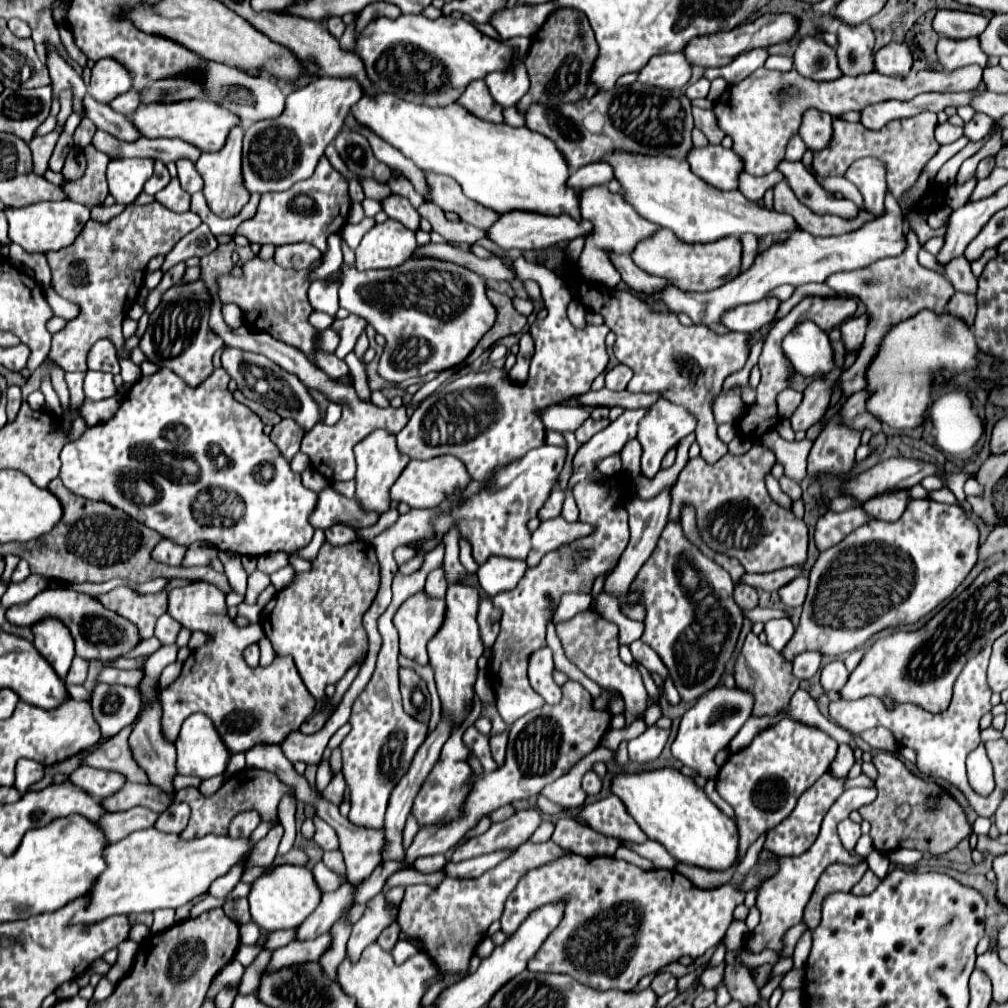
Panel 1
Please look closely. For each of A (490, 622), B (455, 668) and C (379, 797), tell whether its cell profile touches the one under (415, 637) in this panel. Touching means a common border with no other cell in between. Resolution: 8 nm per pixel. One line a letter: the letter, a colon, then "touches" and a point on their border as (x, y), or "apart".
A: apart
B: touches (436, 631)
C: touches (395, 612)

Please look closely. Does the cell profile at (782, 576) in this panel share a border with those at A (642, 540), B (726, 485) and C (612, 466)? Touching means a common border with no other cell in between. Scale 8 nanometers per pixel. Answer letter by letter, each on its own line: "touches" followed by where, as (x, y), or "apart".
A: apart
B: touches (774, 571)
C: apart

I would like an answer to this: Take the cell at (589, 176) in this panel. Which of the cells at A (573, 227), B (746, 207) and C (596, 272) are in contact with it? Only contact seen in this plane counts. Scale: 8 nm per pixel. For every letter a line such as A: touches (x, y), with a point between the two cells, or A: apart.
A: apart
B: touches (609, 165)
C: touches (592, 185)

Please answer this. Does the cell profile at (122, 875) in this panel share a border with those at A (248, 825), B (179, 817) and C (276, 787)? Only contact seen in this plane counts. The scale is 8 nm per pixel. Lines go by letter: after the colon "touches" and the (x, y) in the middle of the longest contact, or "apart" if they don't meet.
A: touches (238, 837)
B: touches (166, 832)
C: touches (202, 835)

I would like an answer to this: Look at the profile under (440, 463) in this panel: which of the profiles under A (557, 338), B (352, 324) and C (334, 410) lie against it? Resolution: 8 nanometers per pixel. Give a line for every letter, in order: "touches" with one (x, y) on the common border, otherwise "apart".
A: touches (452, 456)
B: apart
C: apart

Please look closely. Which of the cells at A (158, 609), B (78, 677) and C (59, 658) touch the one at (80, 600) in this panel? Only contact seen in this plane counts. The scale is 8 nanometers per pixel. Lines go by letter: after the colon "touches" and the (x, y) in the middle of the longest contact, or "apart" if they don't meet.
A: touches (121, 616)
B: touches (81, 657)
C: touches (63, 625)

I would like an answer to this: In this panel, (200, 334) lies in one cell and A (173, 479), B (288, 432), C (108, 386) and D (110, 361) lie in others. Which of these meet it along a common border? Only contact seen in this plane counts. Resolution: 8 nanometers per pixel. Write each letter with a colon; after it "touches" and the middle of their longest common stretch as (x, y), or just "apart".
A: touches (183, 379)
B: apart
C: apart
D: apart

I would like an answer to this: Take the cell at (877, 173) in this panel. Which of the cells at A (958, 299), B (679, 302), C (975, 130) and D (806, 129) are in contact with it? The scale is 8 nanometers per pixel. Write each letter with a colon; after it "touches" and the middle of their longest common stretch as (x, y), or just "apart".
A: apart
B: touches (883, 204)
C: apart
D: apart

